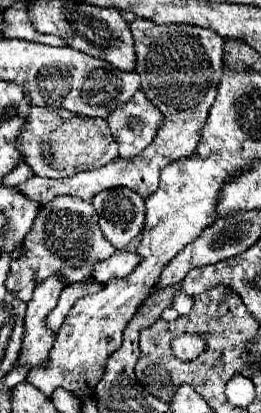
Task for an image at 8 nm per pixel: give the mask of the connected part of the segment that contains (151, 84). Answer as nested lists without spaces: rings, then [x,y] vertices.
[[[134,19],[130,23],[130,31],[134,37],[136,49],[136,71],[142,77],[142,91],[152,103],[162,111],[164,123],[154,139],[138,157],[134,159],[114,159],[108,165],[82,171],[80,175],[68,179],[44,179],[32,177],[28,183],[22,183],[18,189],[30,199],[38,199],[40,203],[48,203],[58,195],[74,195],[82,199],[92,199],[98,191],[110,187],[130,187],[146,199],[146,195],[158,189],[160,169],[168,163],[192,155],[194,147],[200,139],[202,123],[206,121],[208,109],[216,97],[216,85],[222,75],[222,57],[224,57],[224,37],[216,31],[196,25],[184,23],[168,23],[158,25],[150,19]]]

